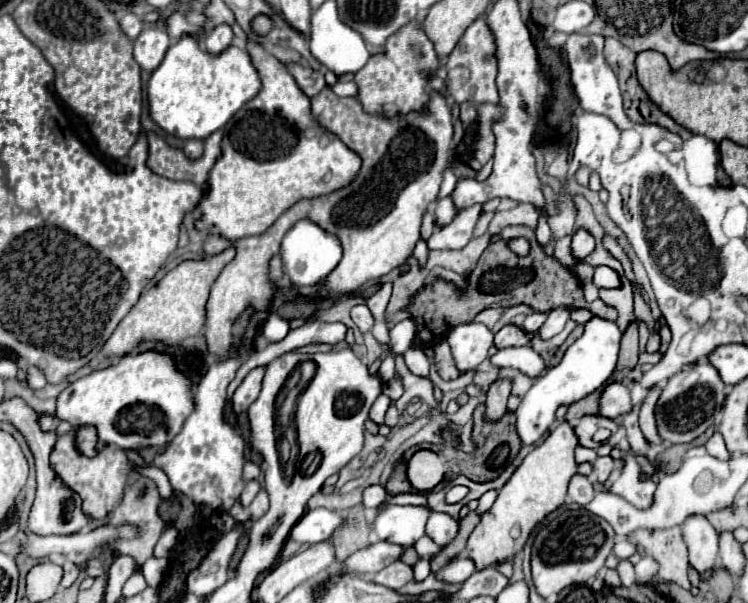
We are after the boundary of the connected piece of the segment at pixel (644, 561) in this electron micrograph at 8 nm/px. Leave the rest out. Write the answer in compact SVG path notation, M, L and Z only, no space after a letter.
M643 556L635 564L635 574L637 574L635 582L639 582L639 584L651 584L651 582L655 582L657 572L659 572L659 564L651 556Z

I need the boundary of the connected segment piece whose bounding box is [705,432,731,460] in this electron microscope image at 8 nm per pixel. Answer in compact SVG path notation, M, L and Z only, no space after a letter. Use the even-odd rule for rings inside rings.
M715 432L715 434L707 440L705 448L707 448L707 452L709 452L713 458L719 458L719 460L727 460L727 458L731 458L731 454L727 452L725 442L723 442L723 438L721 438L719 432Z

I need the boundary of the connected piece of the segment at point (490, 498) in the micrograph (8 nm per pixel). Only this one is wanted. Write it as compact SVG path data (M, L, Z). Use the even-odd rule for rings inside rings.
M487 490L487 494L483 494L483 496L479 498L479 506L477 506L477 512L479 512L479 514L487 512L487 510L493 506L495 498L497 498L497 490Z

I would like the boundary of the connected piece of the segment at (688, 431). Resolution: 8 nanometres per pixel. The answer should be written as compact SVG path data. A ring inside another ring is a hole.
M709 362L693 364L675 374L673 378L669 378L655 408L659 436L669 444L687 444L701 436L713 424L715 410L723 406L725 400L723 390L725 384L719 378L719 372Z

